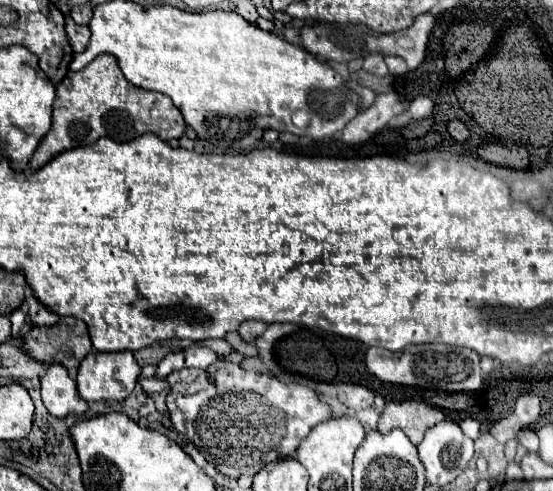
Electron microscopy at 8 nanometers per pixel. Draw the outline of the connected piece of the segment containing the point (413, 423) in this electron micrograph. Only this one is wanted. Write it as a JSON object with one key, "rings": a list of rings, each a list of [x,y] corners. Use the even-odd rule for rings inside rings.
{"rings":[[[401,401],[387,403],[379,419],[379,433],[389,433],[391,429],[403,429],[413,445],[419,445],[425,437],[425,431],[445,420],[442,410],[423,401]]]}

